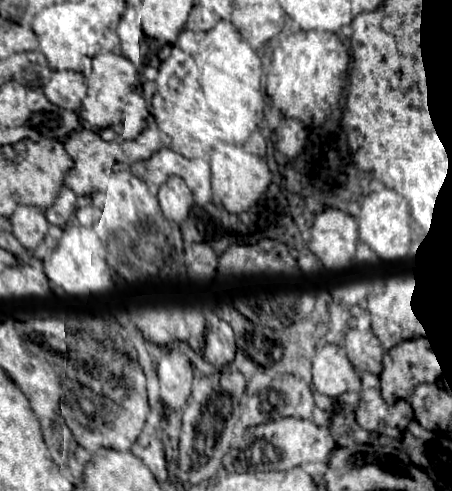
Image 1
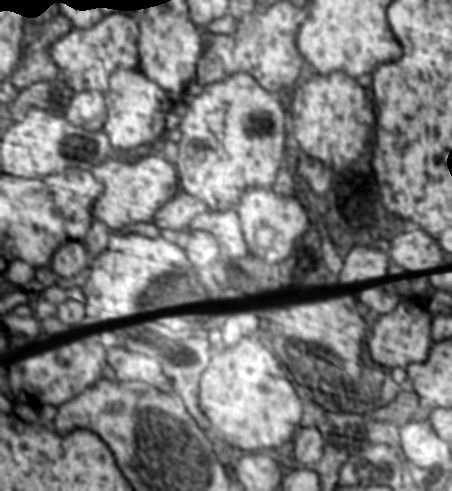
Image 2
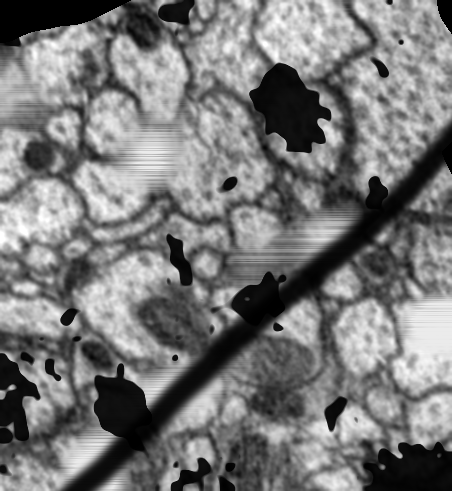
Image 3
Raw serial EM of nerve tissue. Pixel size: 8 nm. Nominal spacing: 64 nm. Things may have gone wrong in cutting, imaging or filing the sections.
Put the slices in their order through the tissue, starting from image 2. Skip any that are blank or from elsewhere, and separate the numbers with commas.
2, 1, 3

